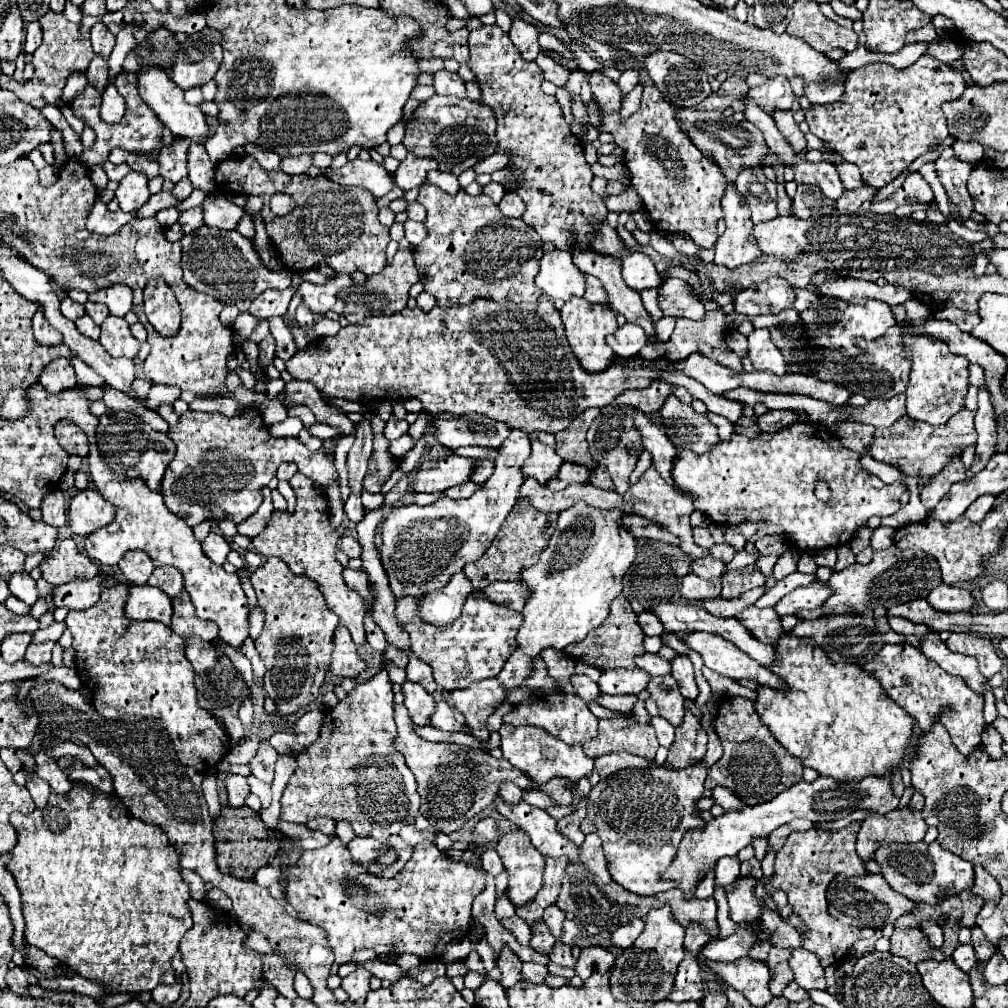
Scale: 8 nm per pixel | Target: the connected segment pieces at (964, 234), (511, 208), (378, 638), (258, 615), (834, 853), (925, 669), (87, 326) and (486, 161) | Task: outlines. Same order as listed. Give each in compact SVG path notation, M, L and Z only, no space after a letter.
M957 220L948 225L950 231L956 236L960 236L965 242L969 244L977 243L988 238L988 235L984 231L972 231L966 227L962 227Z
M506 192L506 196L502 198L502 202L498 206L500 206L500 212L508 218L522 218L522 214L524 214L524 202L512 192Z
M366 616L364 618L364 628L366 628L366 638L370 642L370 646L376 650L376 652L384 652L386 648L386 638L384 638L384 632L380 630L380 626L372 620L372 616Z
M256 606L254 610L250 610L250 638L256 642L260 632L262 632L262 610Z
M852 822L850 826L836 830L836 832L824 832L824 830L808 830L808 832L794 832L788 836L788 842L776 852L776 870L768 878L768 882L758 882L754 888L754 894L764 900L766 894L774 894L776 890L784 890L788 896L788 902L794 908L794 914L806 924L808 932L800 934L800 938L806 938L806 950L814 952L822 966L830 966L836 962L842 962L848 948L860 940L870 938L875 930L870 927L855 927L840 923L836 918L828 916L826 906L826 888L830 880L836 874L846 876L863 876L866 872L864 862L858 858L854 844L856 834L860 830L860 822Z
M886 644L880 650L880 654L874 656L872 662L862 664L862 668L866 674L876 678L884 688L884 692L916 720L922 732L932 730L932 726L940 722L948 730L952 744L962 754L970 756L974 754L976 748L982 746L980 736L986 726L982 716L982 706L984 706L982 694L970 690L964 678L954 678L952 674L946 674L938 664L922 656L918 648L910 644Z
M84 314L84 318L78 318L76 328L78 328L84 336L88 336L88 338L98 338L98 334L100 334L100 326L94 324L94 320L92 320L88 314Z
M492 154L492 156L482 158L482 162L478 162L474 166L474 172L476 174L492 174L496 170L502 170L506 164L508 164L508 156L506 154Z

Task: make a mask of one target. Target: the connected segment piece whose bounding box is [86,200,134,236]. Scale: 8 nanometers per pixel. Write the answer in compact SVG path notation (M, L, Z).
M96 200L94 208L92 208L90 216L88 216L86 228L90 232L96 232L96 234L104 234L106 236L106 234L114 234L118 228L122 228L124 224L128 224L132 218L134 218L134 214L126 214L122 210L108 212L106 210L106 204L102 200Z

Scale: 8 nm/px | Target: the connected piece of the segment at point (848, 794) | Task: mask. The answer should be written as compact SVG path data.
M818 776L812 784L802 780L764 804L744 806L742 810L724 812L722 816L706 822L702 830L690 830L690 834L684 834L678 854L674 862L668 866L666 874L662 874L662 880L674 882L678 890L682 890L684 898L692 898L694 888L706 878L710 866L714 866L718 858L736 856L744 846L750 846L754 838L764 838L772 834L776 828L796 818L806 818L812 822L832 822L848 816L858 808L868 808L876 814L888 814L896 806L898 806L898 798L890 790L890 778L868 776L858 782L838 782L834 778Z

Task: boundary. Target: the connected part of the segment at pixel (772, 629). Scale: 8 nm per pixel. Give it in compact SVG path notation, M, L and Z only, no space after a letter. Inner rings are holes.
M750 606L746 608L744 612L740 612L736 616L742 626L746 626L750 630L750 634L754 638L758 638L760 642L766 642L766 644L776 644L778 638L782 638L784 634L784 628L780 624L780 616L772 610L772 608L756 608L756 606Z

